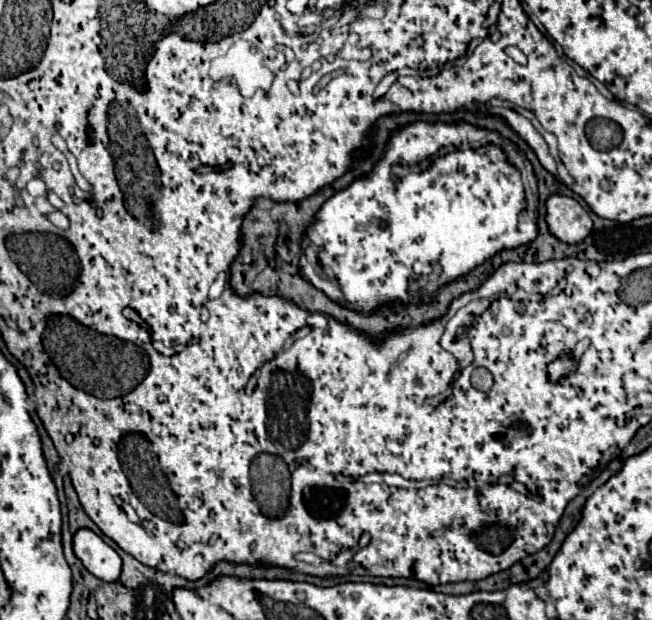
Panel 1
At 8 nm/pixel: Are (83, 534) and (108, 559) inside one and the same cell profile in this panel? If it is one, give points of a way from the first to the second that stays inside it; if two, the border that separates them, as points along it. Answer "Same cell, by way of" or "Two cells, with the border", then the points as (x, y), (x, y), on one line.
Same cell, by way of (108, 557)

